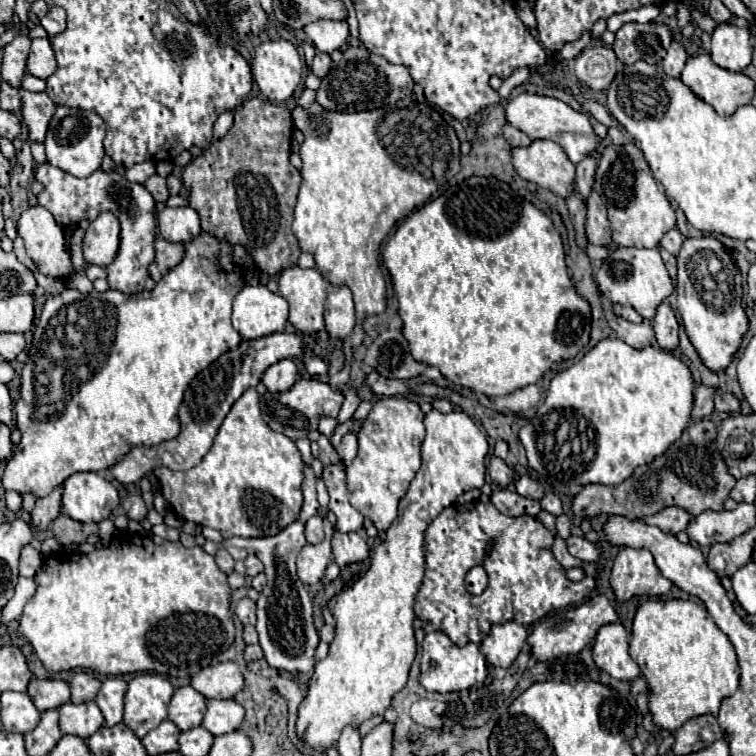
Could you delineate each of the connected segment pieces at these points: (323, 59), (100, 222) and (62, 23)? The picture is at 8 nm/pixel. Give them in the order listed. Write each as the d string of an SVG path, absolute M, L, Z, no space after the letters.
M317 52L315 58L313 58L313 62L311 62L311 72L313 72L317 78L325 78L325 74L329 72L329 68L331 68L331 58L329 58L329 54Z
M109 210L95 218L85 234L83 256L89 264L109 266L119 250L119 218Z
M51 6L47 16L41 18L41 26L47 30L47 34L53 38L59 32L63 32L67 28L67 20L65 20L65 10L59 6Z

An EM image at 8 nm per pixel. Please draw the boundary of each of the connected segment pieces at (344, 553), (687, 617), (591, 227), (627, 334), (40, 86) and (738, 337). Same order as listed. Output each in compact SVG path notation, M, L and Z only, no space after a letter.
M333 532L331 546L333 546L335 562L339 566L347 566L347 564L353 564L353 562L363 562L369 556L369 546L367 546L365 538L361 538L357 532L351 532L351 534Z
M647 600L639 606L631 644L631 658L639 664L641 674L649 686L649 712L653 716L653 724L675 732L687 720L703 714L717 714L719 704L725 696L731 696L739 686L739 662L735 656L735 648L729 638L715 626L713 618L707 618L707 610L691 600Z
M593 190L587 200L587 238L595 246L607 246L611 250L617 248L617 244L611 240L609 220L607 220L607 208L605 202L599 198L599 194Z
M611 306L605 308L605 318L607 318L609 326L615 330L617 338L621 338L623 342L635 346L637 350L643 350L643 346L651 346L653 328L651 328L649 322L633 324L633 322L627 322L627 320L623 320L623 318L617 318L617 316L611 312Z
M27 74L27 76L23 78L23 88L25 88L25 90L31 90L31 92L43 92L43 90L45 90L45 82L43 82L41 78L35 78L35 76Z
M713 236L685 238L677 254L677 268L677 310L681 314L681 322L701 362L719 374L731 364L749 328L743 308L741 272L725 252L723 244Z

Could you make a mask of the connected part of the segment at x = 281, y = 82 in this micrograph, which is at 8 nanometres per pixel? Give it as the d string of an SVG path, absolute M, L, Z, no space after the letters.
M287 40L265 42L257 48L251 62L251 74L263 96L271 102L285 102L301 82L301 58Z

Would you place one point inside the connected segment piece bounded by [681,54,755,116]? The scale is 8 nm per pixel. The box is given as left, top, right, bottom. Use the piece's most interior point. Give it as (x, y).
(725, 91)

